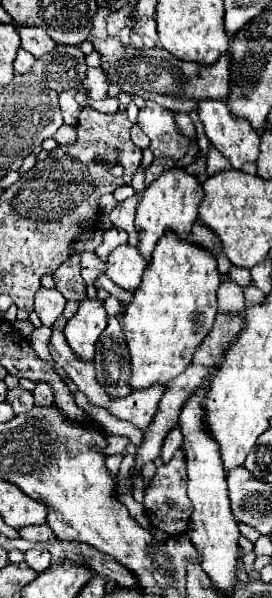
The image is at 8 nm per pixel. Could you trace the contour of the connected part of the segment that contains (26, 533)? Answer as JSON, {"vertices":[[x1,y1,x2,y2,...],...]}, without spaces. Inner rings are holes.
{"vertices":[[41,524,41,526,23,526,19,530,19,536,23,540,33,540,33,542,53,542,55,536,51,532,51,528,47,524]]}

